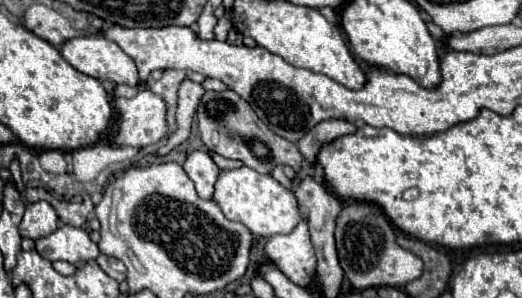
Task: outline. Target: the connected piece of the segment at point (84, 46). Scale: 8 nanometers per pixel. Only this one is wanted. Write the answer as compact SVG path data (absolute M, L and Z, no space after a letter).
M81 35L69 39L61 55L77 71L95 77L99 81L109 79L111 83L125 83L129 87L139 85L139 73L135 61L115 43L101 35Z

